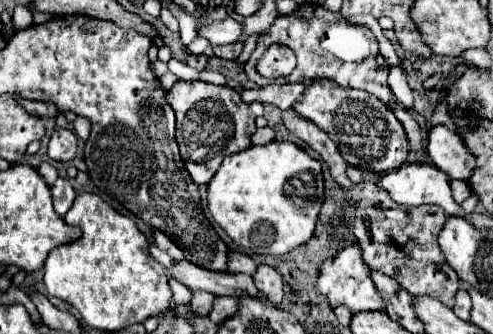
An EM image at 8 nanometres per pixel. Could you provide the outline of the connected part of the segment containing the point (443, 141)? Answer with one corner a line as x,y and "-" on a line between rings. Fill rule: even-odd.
433,125
427,131
427,155
441,171
447,171
451,179
467,181
475,169
473,155
465,149
459,135
445,125

